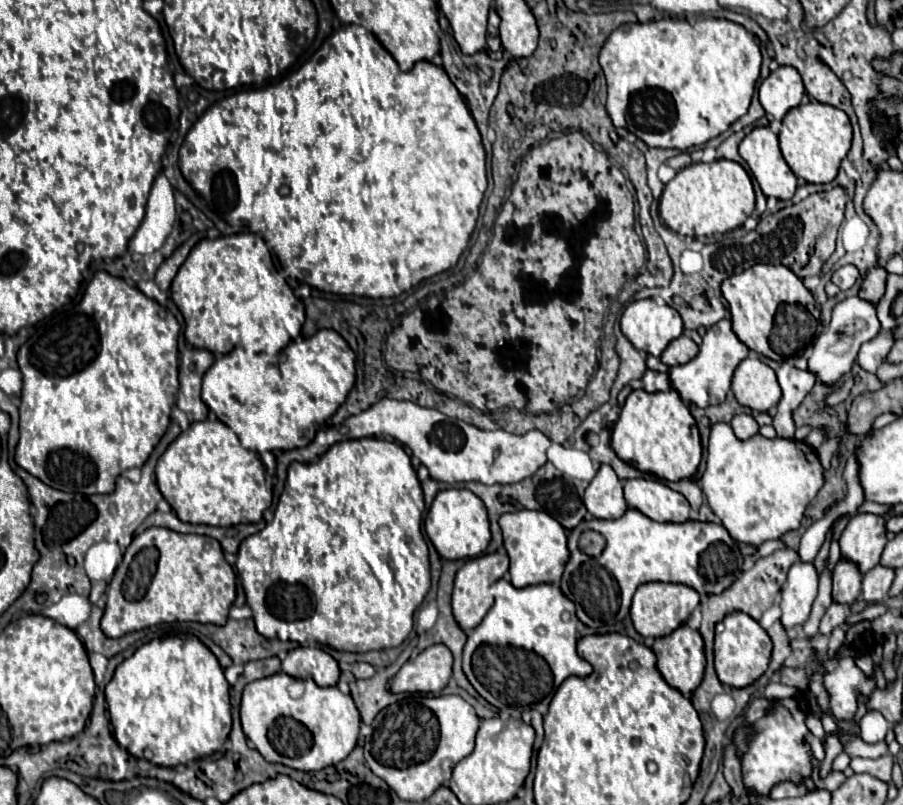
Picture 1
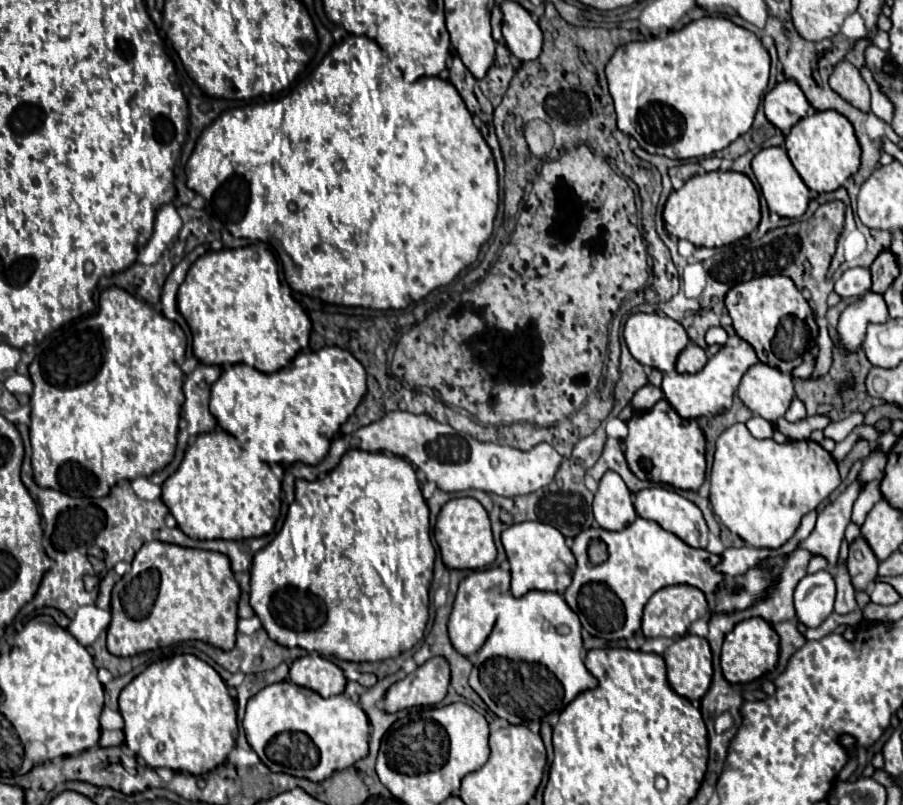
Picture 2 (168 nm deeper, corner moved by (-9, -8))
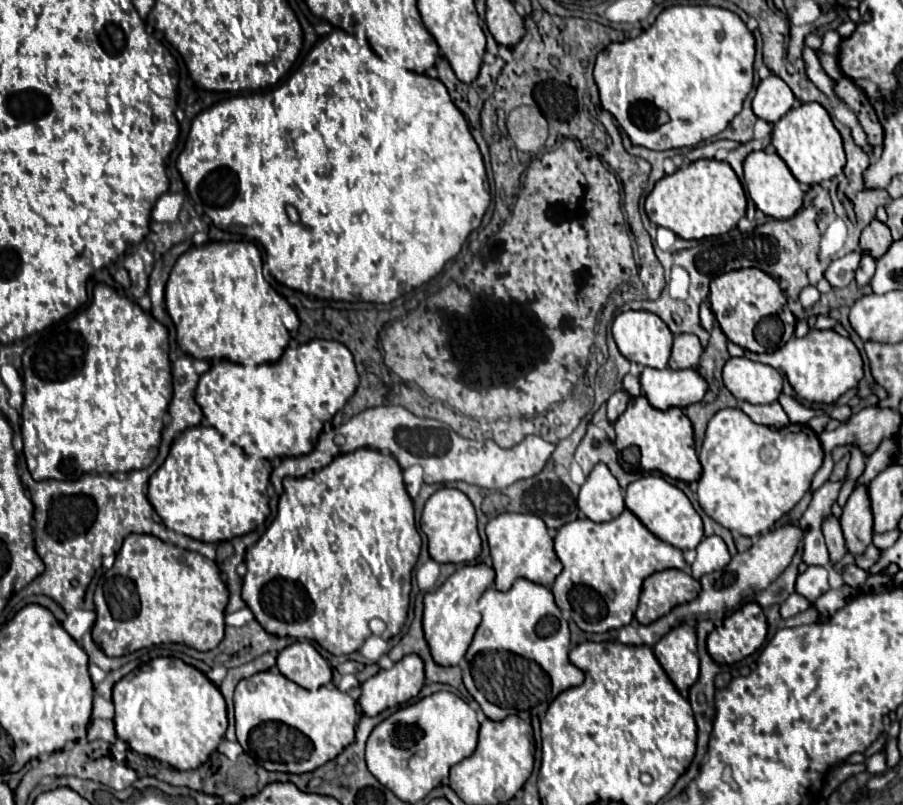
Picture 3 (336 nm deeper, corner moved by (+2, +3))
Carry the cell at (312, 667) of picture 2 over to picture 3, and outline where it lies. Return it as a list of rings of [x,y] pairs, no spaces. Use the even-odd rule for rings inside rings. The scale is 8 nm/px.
[[[296,641],[278,653],[278,671],[304,689],[318,689],[332,681],[332,669],[326,659],[308,643]]]

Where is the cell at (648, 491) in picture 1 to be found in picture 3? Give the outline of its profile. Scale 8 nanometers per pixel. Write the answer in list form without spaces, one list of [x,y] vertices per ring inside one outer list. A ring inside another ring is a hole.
[[[644,475],[644,477],[636,479],[634,483],[630,483],[626,489],[624,501],[626,501],[626,507],[644,523],[644,527],[648,527],[658,539],[662,539],[664,543],[668,543],[680,551],[696,549],[696,545],[704,537],[702,519],[696,513],[696,509],[692,507],[690,499],[678,487],[670,485],[660,475]]]

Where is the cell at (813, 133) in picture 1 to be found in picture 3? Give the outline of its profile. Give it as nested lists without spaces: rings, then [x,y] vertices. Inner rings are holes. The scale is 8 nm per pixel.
[[[804,103],[796,109],[790,109],[772,131],[772,147],[788,165],[792,175],[804,185],[816,185],[828,181],[842,173],[846,165],[842,137],[834,127],[828,111],[820,103]]]

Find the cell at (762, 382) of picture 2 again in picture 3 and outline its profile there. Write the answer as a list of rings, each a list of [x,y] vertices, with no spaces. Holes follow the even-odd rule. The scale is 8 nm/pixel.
[[[732,357],[722,369],[726,389],[740,401],[754,405],[770,405],[782,393],[782,375],[762,363],[746,357]]]

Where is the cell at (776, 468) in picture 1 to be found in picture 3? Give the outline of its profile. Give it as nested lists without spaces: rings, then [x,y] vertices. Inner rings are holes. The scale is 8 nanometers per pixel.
[[[722,409],[710,419],[698,457],[702,463],[702,477],[698,481],[696,495],[702,511],[730,531],[738,531],[746,537],[758,537],[788,515],[810,489],[814,473],[822,467],[824,449],[818,435],[808,425],[786,425],[774,431],[766,425],[748,421],[740,409]]]

